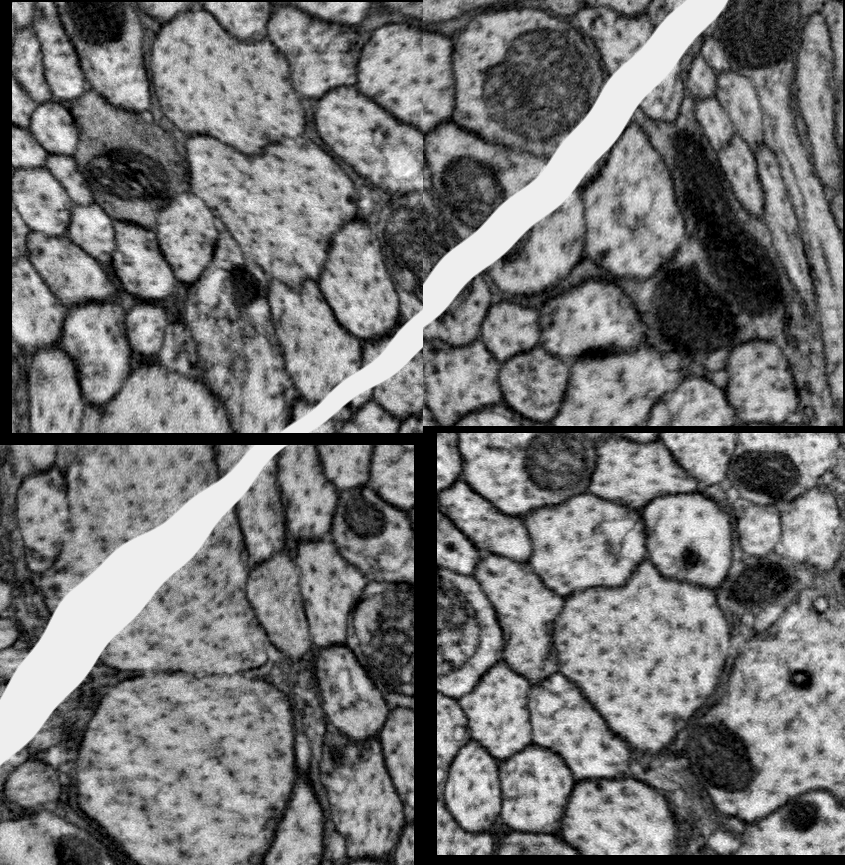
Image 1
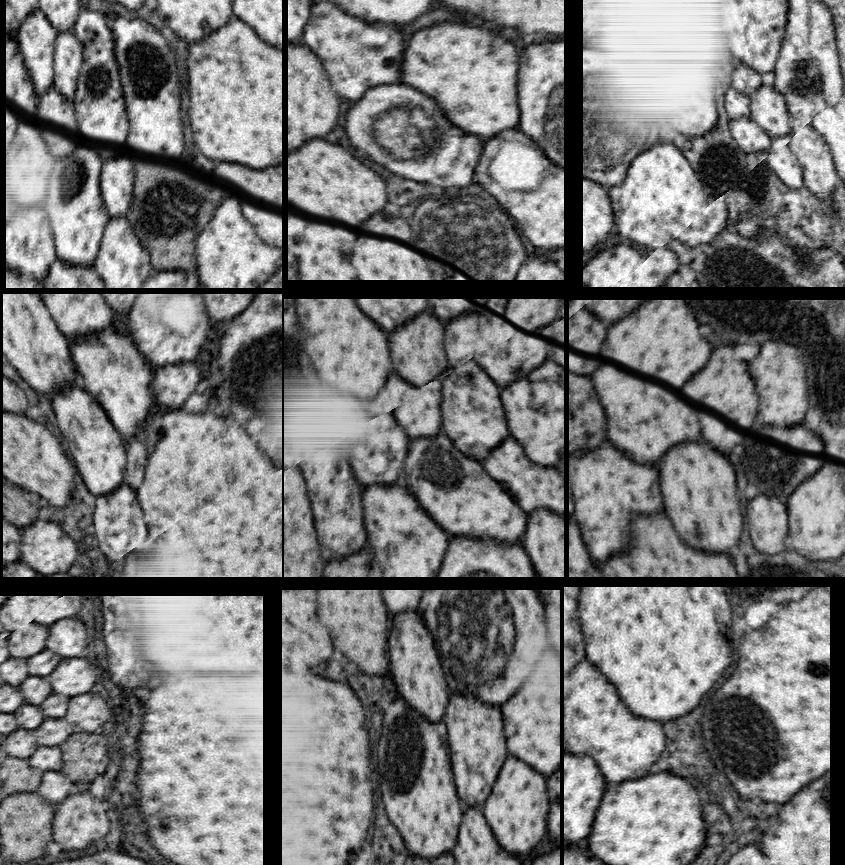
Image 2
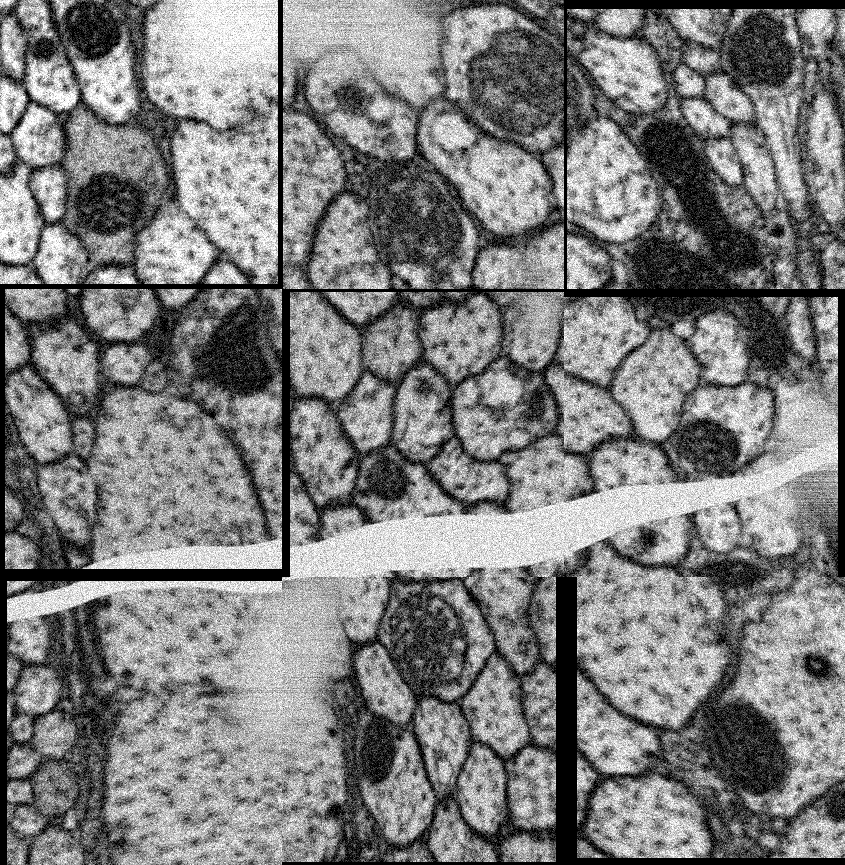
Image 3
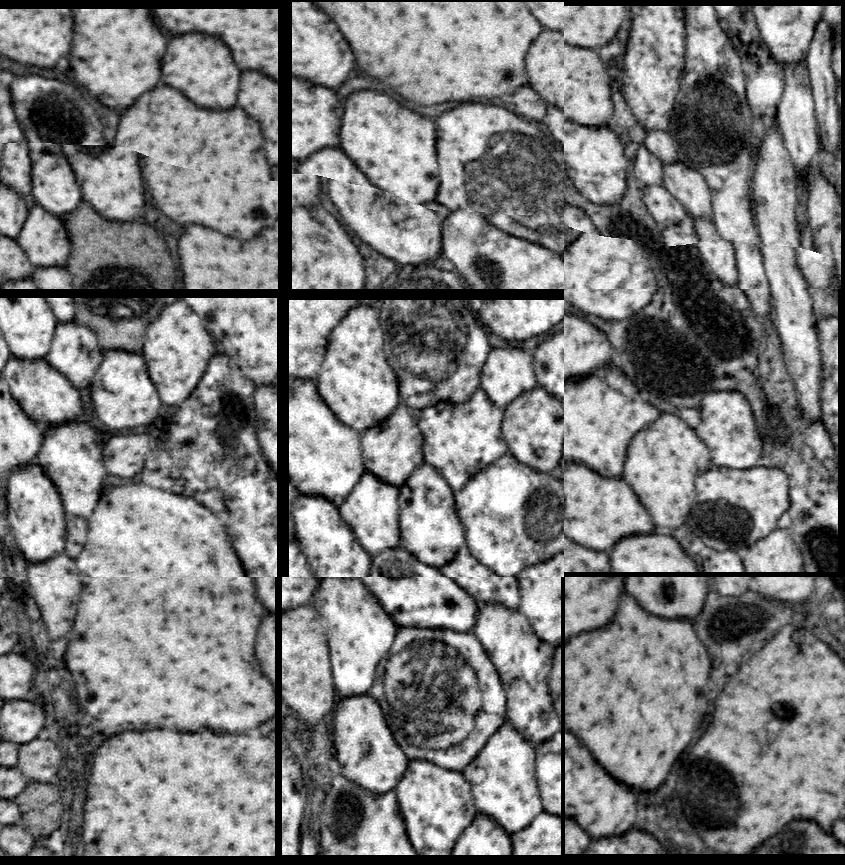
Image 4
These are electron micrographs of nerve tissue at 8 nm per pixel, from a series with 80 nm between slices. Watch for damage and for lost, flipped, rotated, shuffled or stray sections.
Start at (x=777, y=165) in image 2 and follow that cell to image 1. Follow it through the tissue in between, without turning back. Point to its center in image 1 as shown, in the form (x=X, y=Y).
(x=740, y=165)

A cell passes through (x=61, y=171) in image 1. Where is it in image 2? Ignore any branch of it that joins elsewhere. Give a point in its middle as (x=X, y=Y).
(x=117, y=179)

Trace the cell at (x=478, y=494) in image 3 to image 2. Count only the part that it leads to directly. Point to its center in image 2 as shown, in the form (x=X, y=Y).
(x=533, y=487)

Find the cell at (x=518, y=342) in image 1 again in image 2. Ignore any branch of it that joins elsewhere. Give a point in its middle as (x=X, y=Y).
(x=533, y=304)

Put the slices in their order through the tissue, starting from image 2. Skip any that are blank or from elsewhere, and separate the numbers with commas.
2, 3, 4, 1

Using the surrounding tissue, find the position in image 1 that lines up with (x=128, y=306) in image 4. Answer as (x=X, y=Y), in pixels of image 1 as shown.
(x=140, y=189)

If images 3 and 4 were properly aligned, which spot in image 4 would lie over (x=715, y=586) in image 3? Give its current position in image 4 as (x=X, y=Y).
(x=702, y=642)

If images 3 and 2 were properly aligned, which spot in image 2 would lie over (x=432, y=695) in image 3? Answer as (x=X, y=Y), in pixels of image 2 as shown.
(x=469, y=703)

